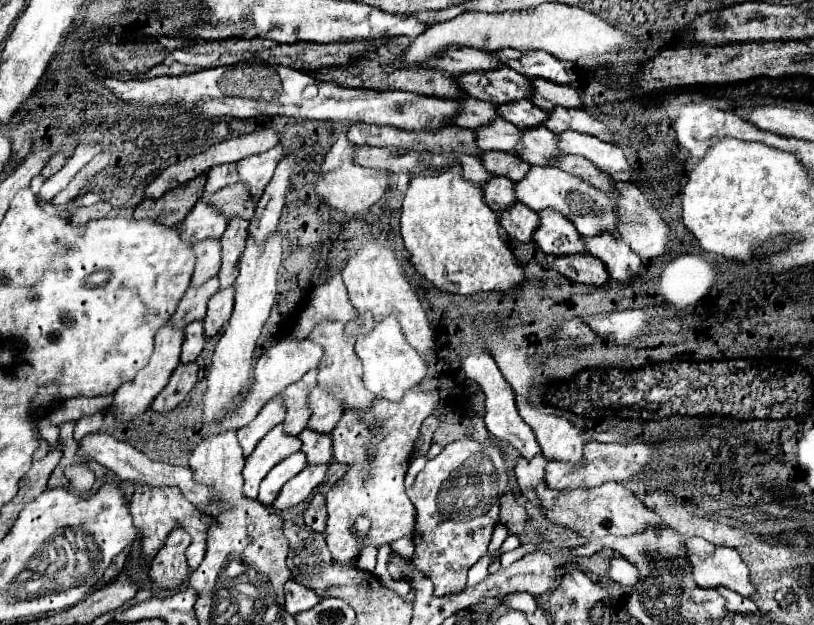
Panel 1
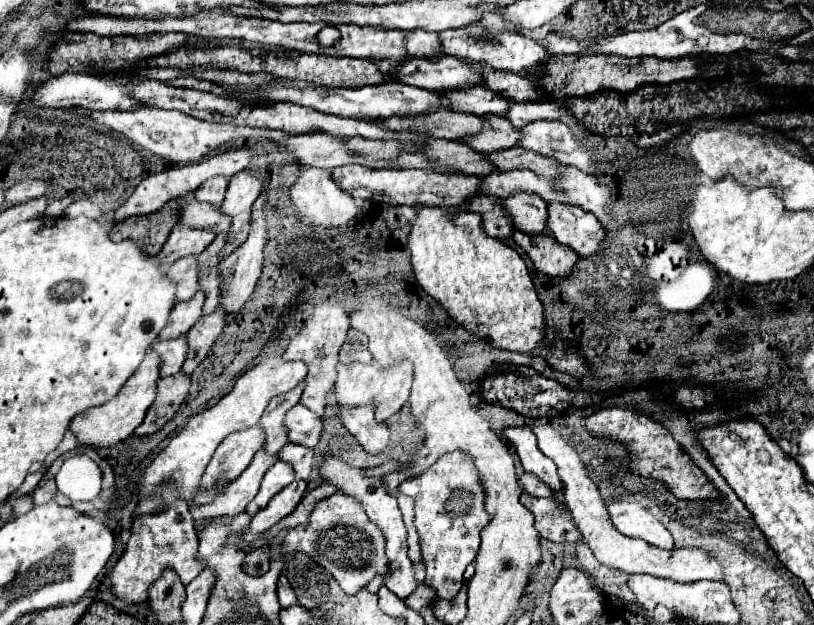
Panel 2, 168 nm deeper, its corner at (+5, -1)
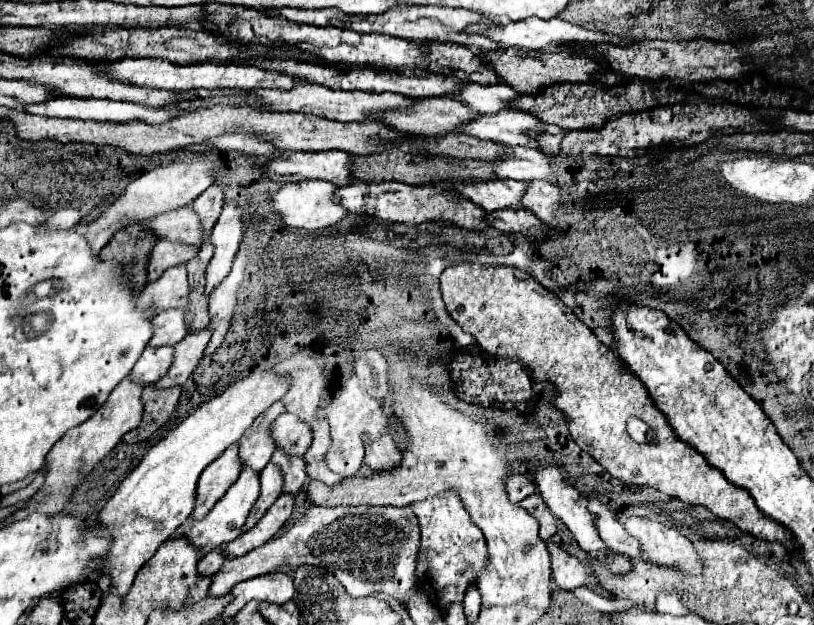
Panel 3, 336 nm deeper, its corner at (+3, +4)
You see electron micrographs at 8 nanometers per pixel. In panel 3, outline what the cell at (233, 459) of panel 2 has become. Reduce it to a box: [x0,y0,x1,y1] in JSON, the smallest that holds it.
[192,444,242,520]

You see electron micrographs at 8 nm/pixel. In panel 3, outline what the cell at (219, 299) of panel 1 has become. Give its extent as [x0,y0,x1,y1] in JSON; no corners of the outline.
[154,328,212,390]

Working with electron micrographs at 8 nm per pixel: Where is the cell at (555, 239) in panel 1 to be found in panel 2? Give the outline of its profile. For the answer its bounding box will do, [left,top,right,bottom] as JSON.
[504,195,548,235]

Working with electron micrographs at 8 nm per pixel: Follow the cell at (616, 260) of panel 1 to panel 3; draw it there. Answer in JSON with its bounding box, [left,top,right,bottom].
[522,180,558,226]

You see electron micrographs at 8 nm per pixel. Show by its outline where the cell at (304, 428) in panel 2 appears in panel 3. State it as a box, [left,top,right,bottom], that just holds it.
[270,414,312,456]

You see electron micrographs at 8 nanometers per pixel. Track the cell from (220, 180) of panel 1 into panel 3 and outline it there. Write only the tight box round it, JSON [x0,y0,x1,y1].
[192,186,224,242]

